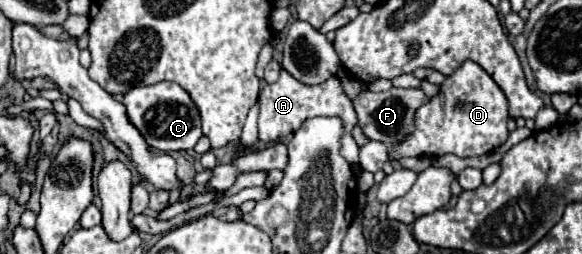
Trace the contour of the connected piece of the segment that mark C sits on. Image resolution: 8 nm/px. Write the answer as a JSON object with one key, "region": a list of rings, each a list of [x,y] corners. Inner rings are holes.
{"region":[[[175,82],[135,86],[127,94],[123,94],[121,104],[125,104],[131,124],[141,132],[141,136],[145,136],[145,142],[155,150],[161,152],[191,150],[197,144],[197,140],[203,136],[201,118],[195,104],[191,102],[189,94]],[[151,118],[153,118],[153,132],[151,132]]]}

